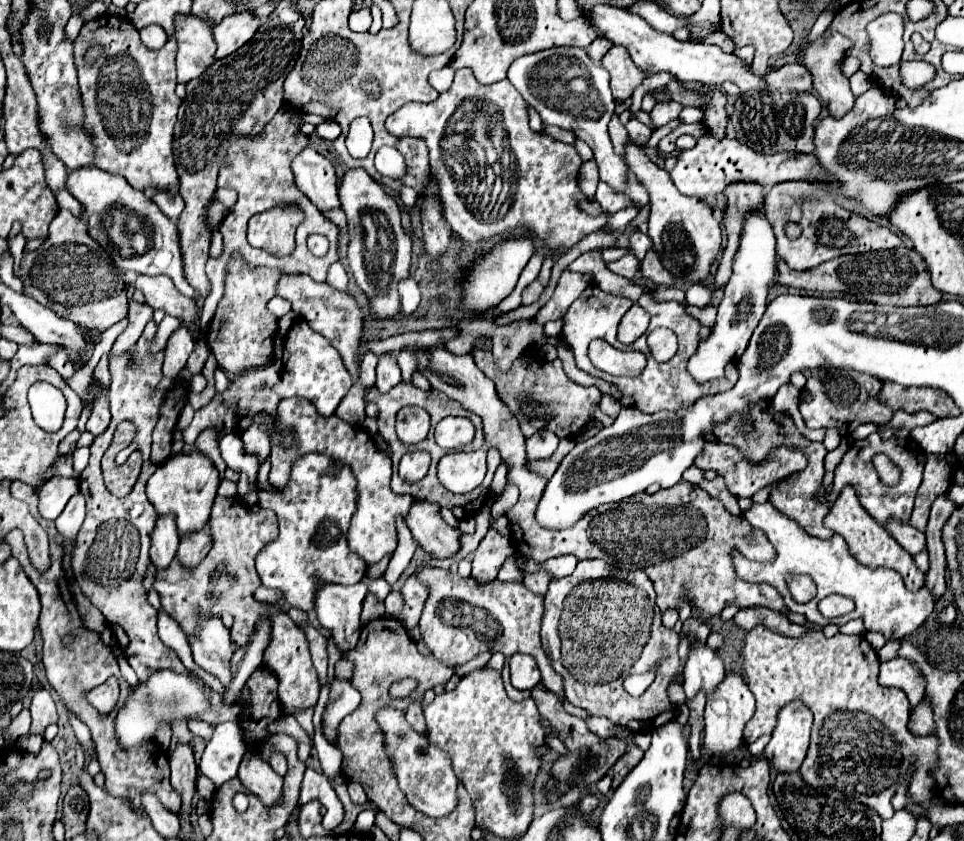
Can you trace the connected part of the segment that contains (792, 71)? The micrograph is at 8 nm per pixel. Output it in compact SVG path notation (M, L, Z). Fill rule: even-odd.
M786 64L776 72L770 72L766 76L770 90L780 92L814 92L812 86L812 74L802 64Z

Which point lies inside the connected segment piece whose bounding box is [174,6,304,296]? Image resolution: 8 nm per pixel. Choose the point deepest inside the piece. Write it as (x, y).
(237, 96)

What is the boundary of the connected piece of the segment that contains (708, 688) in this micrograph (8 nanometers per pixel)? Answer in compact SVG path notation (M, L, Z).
M692 638L690 642L690 656L684 668L684 692L686 698L694 698L696 694L712 696L718 684L724 678L724 666L718 658L718 652L706 648L706 644L696 646Z

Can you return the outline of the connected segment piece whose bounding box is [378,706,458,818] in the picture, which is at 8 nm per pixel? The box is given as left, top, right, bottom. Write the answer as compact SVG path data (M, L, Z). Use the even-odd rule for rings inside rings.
M390 706L378 712L378 724L386 734L386 754L390 754L398 778L398 786L412 808L428 814L428 816L444 816L456 806L456 774L450 766L450 758L438 748L432 748L428 738L416 734L406 722L400 710Z

